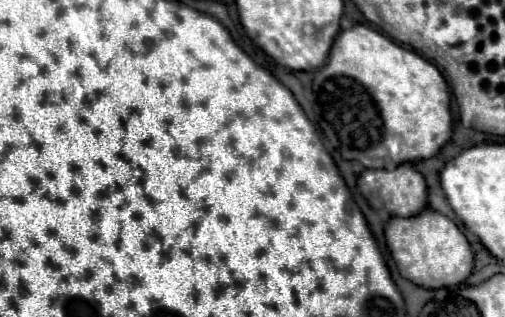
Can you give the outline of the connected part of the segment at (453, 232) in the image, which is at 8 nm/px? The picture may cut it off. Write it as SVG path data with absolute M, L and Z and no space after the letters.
M424 210L410 218L390 218L386 224L386 244L400 274L422 288L444 288L464 282L474 266L474 252L458 226L436 210Z

